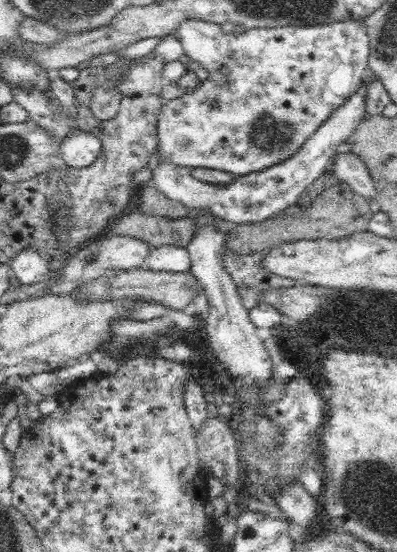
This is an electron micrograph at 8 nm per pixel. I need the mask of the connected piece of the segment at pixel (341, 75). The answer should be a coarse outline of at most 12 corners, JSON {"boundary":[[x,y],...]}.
{"boundary":[[187,17],[208,70],[165,102],[160,161],[285,161],[362,85],[364,19],[235,35]]}

